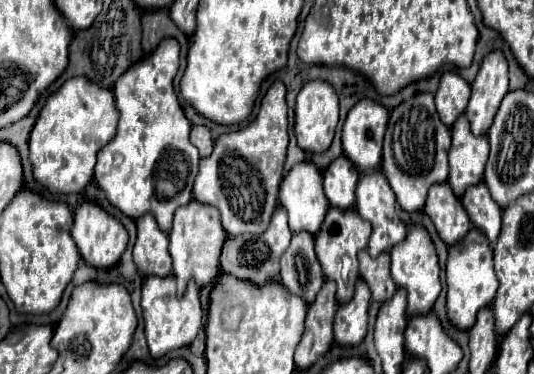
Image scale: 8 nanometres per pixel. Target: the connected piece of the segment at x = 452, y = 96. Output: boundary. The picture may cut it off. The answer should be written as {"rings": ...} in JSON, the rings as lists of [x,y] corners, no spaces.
{"rings":[[[447,71],[439,81],[439,89],[435,93],[435,107],[441,121],[451,127],[455,119],[465,111],[469,101],[469,83],[459,75]]]}

